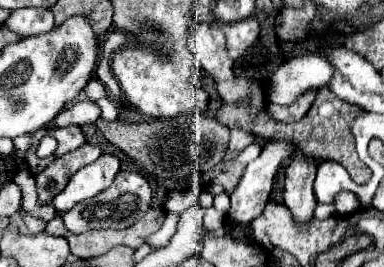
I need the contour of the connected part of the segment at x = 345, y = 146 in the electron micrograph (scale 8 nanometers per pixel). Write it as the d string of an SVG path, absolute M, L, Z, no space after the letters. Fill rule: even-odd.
M329 88L319 90L313 106L311 106L311 110L305 118L309 118L309 122L317 128L317 140L315 142L299 142L297 152L309 152L309 154L317 156L319 160L333 158L339 164L343 164L349 172L359 172L363 168L363 164L361 164L357 152L355 152L355 140L353 140L353 134L349 132L349 120L353 120L353 116L357 116L357 112L363 112L363 108L357 108L349 102L335 98ZM313 106L315 108L319 106L319 110L313 110Z

